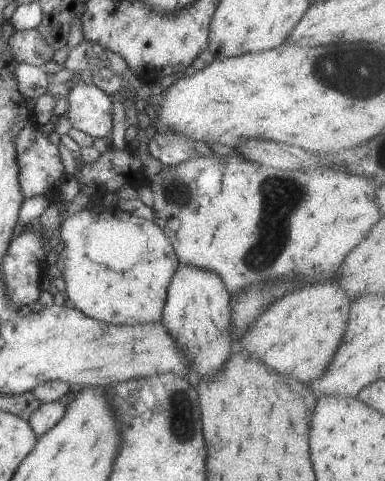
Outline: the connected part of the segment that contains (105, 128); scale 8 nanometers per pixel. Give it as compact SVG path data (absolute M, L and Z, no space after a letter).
M78 82L65 96L68 109L65 118L75 128L93 138L111 134L111 100L95 85Z

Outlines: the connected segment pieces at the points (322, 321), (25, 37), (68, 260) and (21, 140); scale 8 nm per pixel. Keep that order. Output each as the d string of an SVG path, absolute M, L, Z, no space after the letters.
M331 280L289 291L256 318L240 338L237 348L243 346L269 368L301 382L321 378L344 335L350 301L346 292Z
M35 29L14 30L7 40L9 50L16 63L27 63L33 66L43 66L51 60L54 50L47 46L47 43Z
M117 206L87 207L71 216L64 215L59 232L62 249L58 252L55 266L65 283L64 296L68 305L86 317L108 325L129 326L161 321L166 288L179 262L163 230L152 220L124 216Z
M32 124L19 130L15 140L13 140L13 146L15 147L15 164L18 168L19 186L23 200L33 198L33 196L45 196L44 194L47 194L51 187L57 194L61 184L60 177L64 174L63 164L59 159L58 148L49 142L48 136L45 136Z

